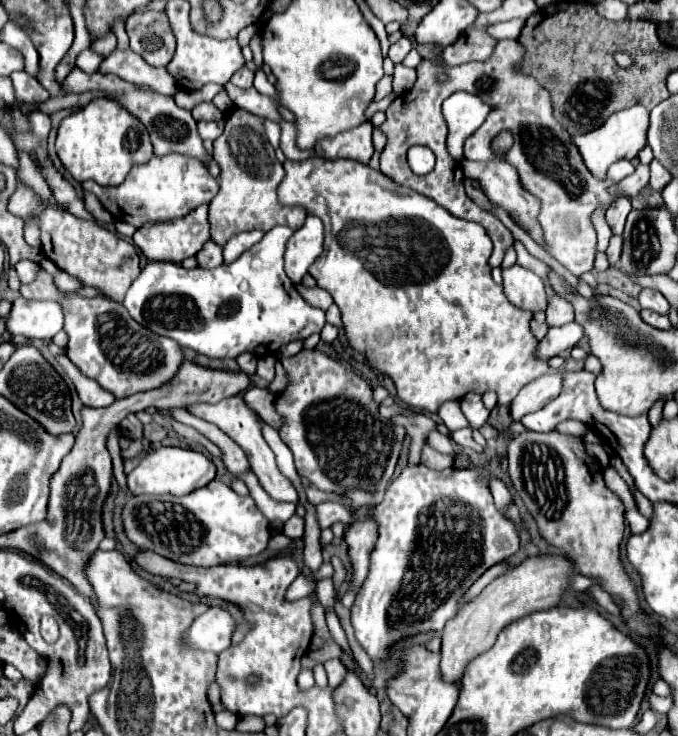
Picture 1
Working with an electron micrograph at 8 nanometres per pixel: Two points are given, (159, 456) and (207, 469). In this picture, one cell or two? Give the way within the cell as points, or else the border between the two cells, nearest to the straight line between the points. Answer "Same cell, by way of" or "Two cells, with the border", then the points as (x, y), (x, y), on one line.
Same cell, by way of (183, 469)

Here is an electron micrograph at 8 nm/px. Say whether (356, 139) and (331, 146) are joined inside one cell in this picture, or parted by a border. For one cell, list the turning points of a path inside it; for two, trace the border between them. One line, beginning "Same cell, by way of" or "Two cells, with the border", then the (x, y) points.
Same cell, by way of (335, 145)

